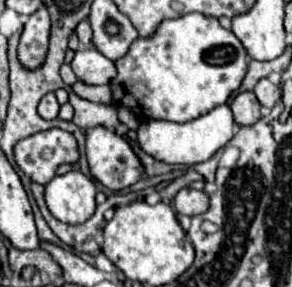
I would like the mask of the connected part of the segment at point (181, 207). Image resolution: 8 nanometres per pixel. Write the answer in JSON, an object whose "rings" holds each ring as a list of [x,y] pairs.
{"rings":[[[181,189],[173,199],[173,207],[181,215],[189,215],[189,217],[201,215],[209,209],[209,197],[203,191]]]}

